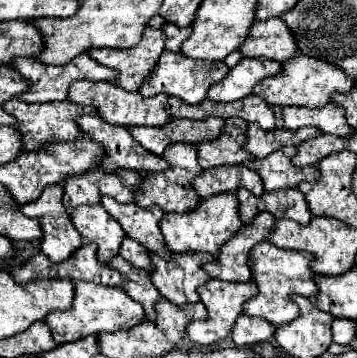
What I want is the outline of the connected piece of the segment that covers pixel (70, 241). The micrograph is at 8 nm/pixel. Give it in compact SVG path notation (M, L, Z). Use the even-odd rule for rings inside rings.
M59 183L49 185L37 201L19 205L19 211L25 217L39 217L41 223L41 251L51 261L63 261L63 257L71 257L71 253L83 243L79 231L73 229L69 213L63 203L63 187Z

